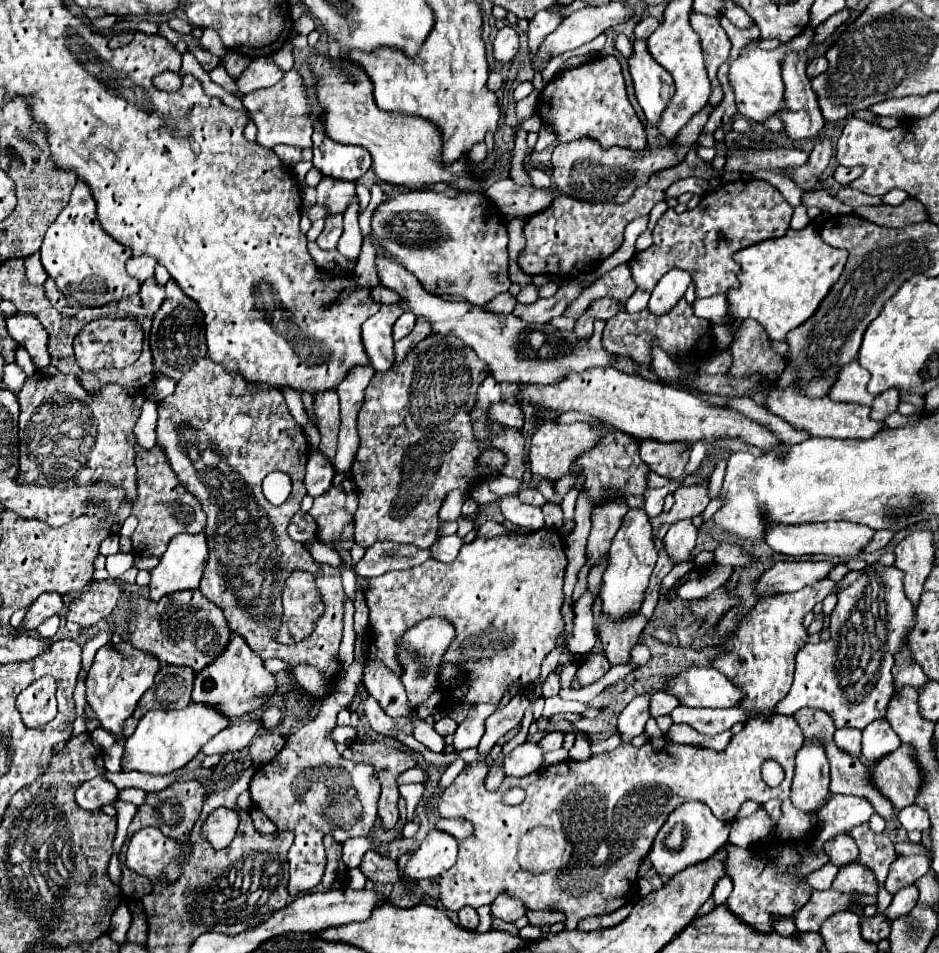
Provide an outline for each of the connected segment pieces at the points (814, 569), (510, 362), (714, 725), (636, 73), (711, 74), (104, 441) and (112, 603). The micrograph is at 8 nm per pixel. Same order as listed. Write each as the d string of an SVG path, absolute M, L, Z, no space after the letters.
M778 561L772 569L760 575L756 581L758 593L792 593L806 585L814 585L816 581L822 581L828 577L828 573L836 567L834 561Z
M376 253L376 271L382 285L400 293L404 305L414 315L424 315L432 323L434 333L454 335L472 347L476 355L490 365L490 371L498 383L554 385L564 381L570 371L580 373L594 367L612 367L616 359L614 353L608 353L602 347L604 321L596 321L594 333L588 337L588 341L584 341L574 337L572 331L560 331L550 323L530 325L514 315L486 313L482 307L470 305L468 301L446 301L442 297L434 297L432 293L426 293L422 285L418 285L418 279L410 271L384 253Z
M678 705L670 713L674 723L686 723L698 733L704 735L716 735L722 731L728 731L734 723L744 723L750 717L750 711L746 709L690 709L684 705Z
M646 39L632 41L632 55L628 57L628 69L634 81L636 99L642 105L646 119L656 125L660 113L666 109L674 95L674 79L670 73L658 65L650 51Z
M692 11L692 13L690 13L690 25L692 25L692 29L698 33L700 43L702 43L704 63L706 63L708 79L710 79L710 83L712 83L710 103L716 107L716 105L722 101L722 87L720 87L720 81L716 79L716 71L718 71L718 67L730 57L732 43L730 43L730 39L728 39L728 35L724 33L724 29L720 27L718 17L700 15L700 13Z
M44 367L44 369L36 369L34 375L26 377L24 381L24 387L22 391L16 395L18 397L18 405L20 405L20 475L22 479L26 481L38 481L38 485L62 485L64 487L70 487L70 485L92 485L92 483L98 483L98 481L110 481L110 483L116 483L116 485L122 485L126 489L126 495L128 495L128 501L134 501L136 497L136 467L134 467L134 459L136 459L136 439L134 439L134 425L140 417L140 409L142 409L142 403L144 403L144 395L142 391L134 391L134 389L124 389L124 387L118 387L118 385L106 385L100 389L98 395L88 395L82 385L78 383L76 377L70 377L70 375L64 375L60 373L58 369L54 367Z
M92 581L90 589L76 599L66 613L68 621L76 621L82 627L94 627L102 617L108 617L118 605L122 587L114 581Z

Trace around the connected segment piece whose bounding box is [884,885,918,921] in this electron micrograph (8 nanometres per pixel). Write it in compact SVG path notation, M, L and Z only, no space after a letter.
M910 885L910 887L906 887L906 889L900 889L900 891L894 895L894 899L892 899L892 903L890 903L890 907L886 909L884 915L886 915L890 921L896 921L898 917L908 915L908 913L914 909L916 901L918 901L918 889L916 889L916 885Z

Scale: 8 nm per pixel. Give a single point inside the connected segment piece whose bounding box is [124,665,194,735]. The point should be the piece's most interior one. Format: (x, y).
(173, 688)

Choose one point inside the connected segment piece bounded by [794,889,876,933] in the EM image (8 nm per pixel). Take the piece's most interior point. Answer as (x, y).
(822, 904)

